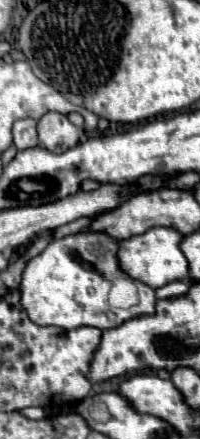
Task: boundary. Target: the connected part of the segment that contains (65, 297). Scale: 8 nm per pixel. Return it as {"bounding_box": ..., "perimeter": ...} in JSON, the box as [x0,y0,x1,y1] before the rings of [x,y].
{"bounding_box":[19,230,155,330],"perimeter":[[[81,230],[77,234],[69,234],[63,238],[55,238],[47,244],[47,248],[31,258],[23,270],[19,292],[21,306],[25,308],[29,320],[39,326],[59,326],[59,328],[79,328],[79,326],[95,326],[101,330],[121,326],[125,320],[135,314],[153,314],[155,310],[155,292],[143,282],[137,282],[139,288],[139,304],[131,308],[111,308],[107,302],[107,294],[111,288],[111,280],[123,278],[125,272],[119,268],[119,240],[113,240],[105,232]]]}

